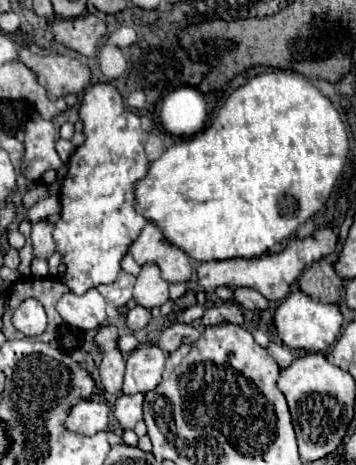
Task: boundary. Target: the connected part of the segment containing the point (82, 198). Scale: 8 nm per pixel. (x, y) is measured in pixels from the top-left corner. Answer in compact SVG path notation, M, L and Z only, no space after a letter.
M93 84L85 90L83 100L79 104L79 118L83 122L85 142L75 148L69 158L67 174L61 182L59 202L61 202L61 218L55 224L53 240L55 250L61 254L61 262L65 266L65 274L61 282L69 286L73 294L85 294L89 288L101 284L113 284L121 270L121 260L127 254L133 240L139 236L147 220L135 212L133 208L133 184L145 178L149 168L145 156L147 132L141 128L141 120L137 114L127 110L123 104L123 96L111 84Z

